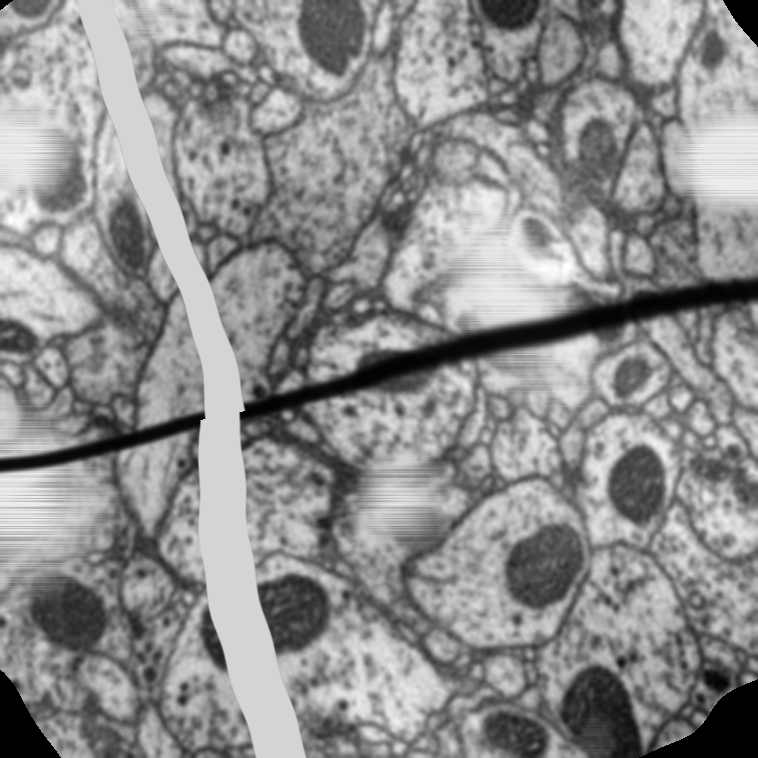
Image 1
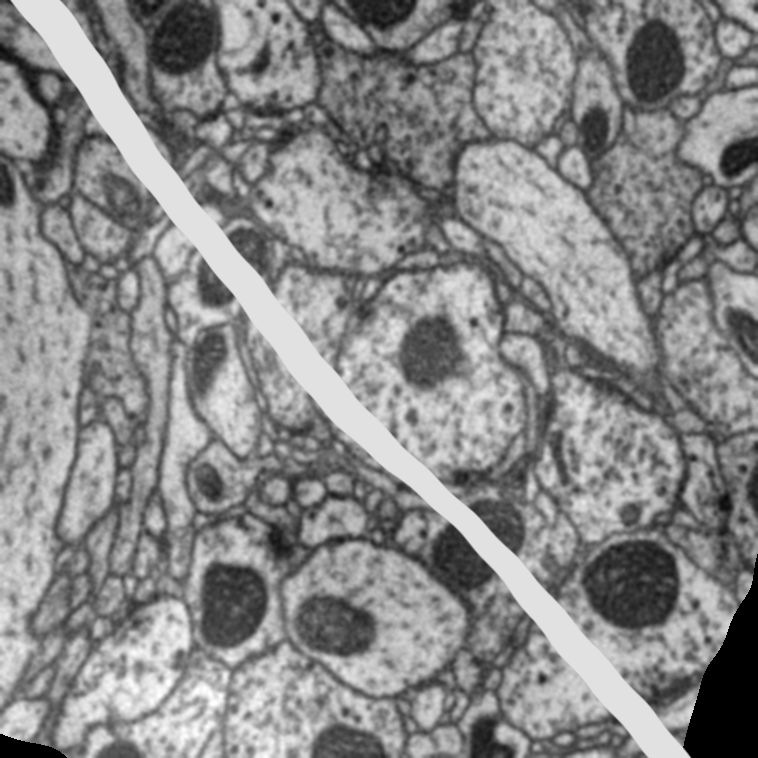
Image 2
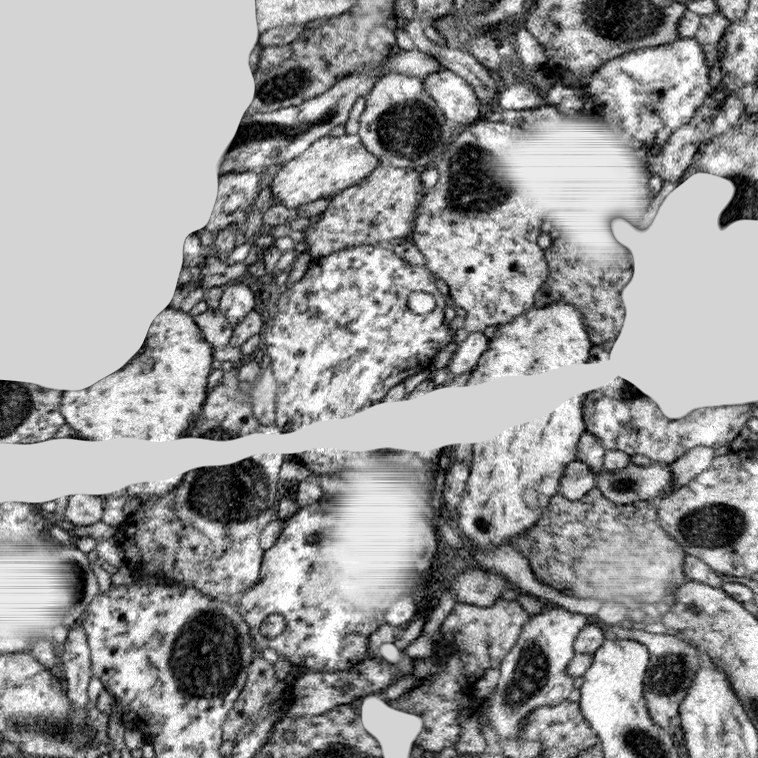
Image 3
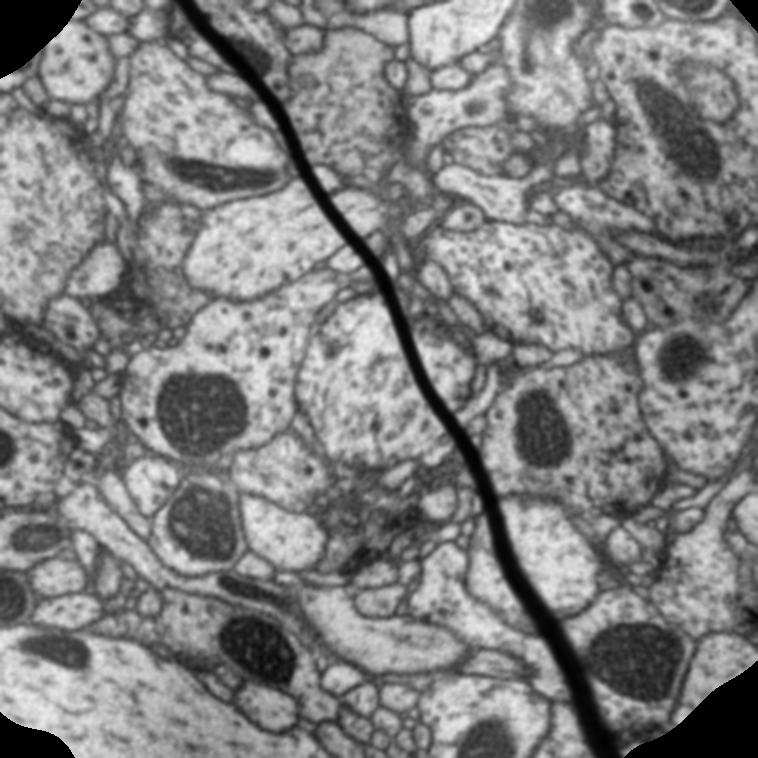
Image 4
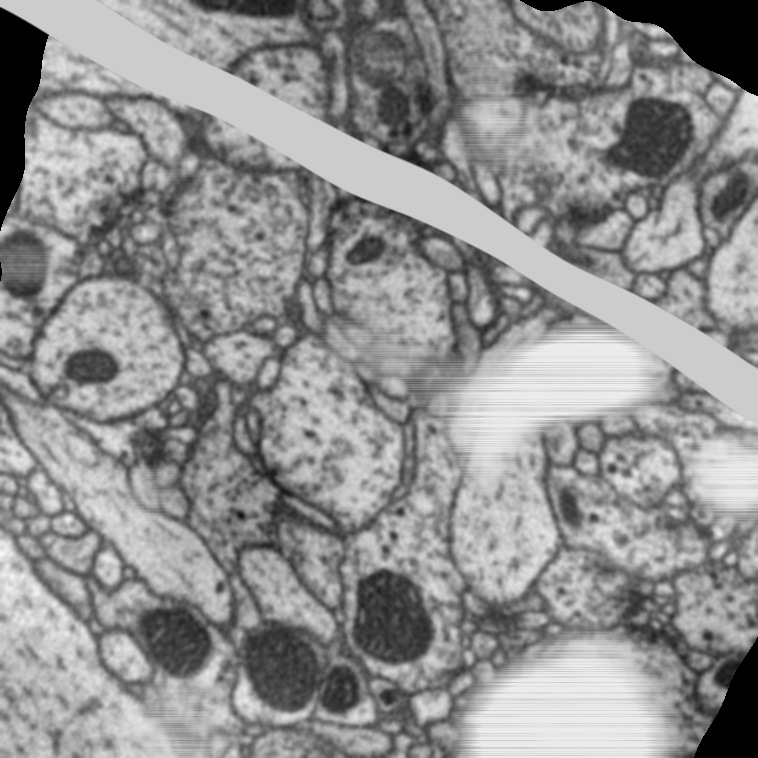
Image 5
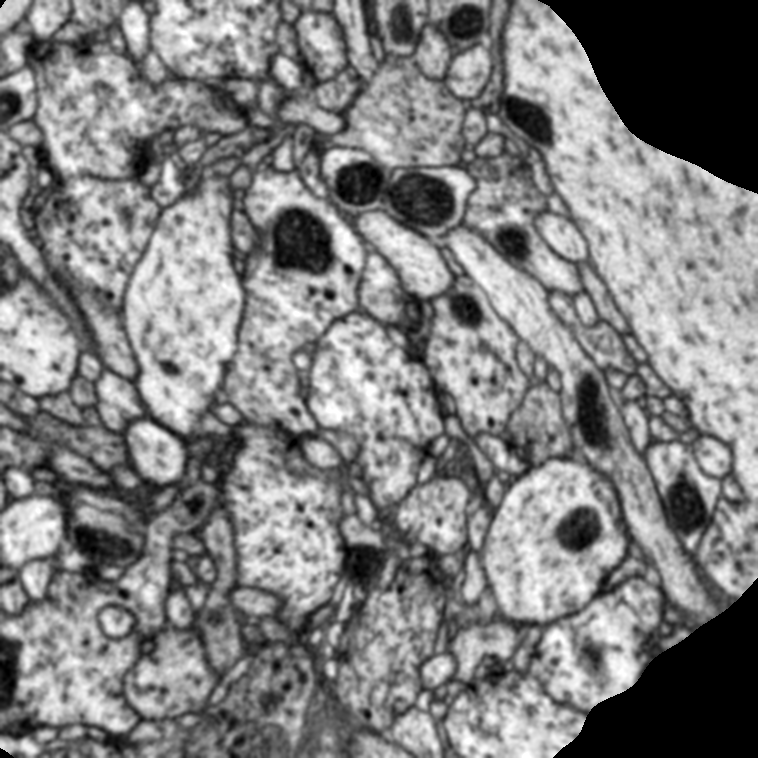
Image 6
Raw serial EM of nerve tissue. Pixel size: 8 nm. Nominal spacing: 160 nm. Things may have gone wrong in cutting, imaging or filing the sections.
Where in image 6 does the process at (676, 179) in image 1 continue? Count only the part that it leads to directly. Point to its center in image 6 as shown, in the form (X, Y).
(468, 74)

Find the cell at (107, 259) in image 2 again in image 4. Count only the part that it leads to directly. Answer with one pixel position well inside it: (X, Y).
(54, 578)

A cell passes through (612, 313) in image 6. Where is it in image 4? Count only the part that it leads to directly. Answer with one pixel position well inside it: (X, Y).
(335, 740)

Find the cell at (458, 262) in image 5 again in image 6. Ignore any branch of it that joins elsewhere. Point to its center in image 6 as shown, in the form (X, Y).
(257, 603)

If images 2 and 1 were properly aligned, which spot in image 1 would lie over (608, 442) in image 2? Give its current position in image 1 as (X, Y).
(256, 479)

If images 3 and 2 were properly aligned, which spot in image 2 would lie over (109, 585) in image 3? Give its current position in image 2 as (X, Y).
(508, 685)

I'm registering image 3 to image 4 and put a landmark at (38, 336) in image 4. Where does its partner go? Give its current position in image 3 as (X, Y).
(663, 133)

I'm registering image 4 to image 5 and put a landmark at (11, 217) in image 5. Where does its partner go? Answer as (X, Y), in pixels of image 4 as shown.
(681, 658)

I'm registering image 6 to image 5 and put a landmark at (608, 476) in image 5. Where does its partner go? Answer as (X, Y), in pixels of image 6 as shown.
(58, 342)

